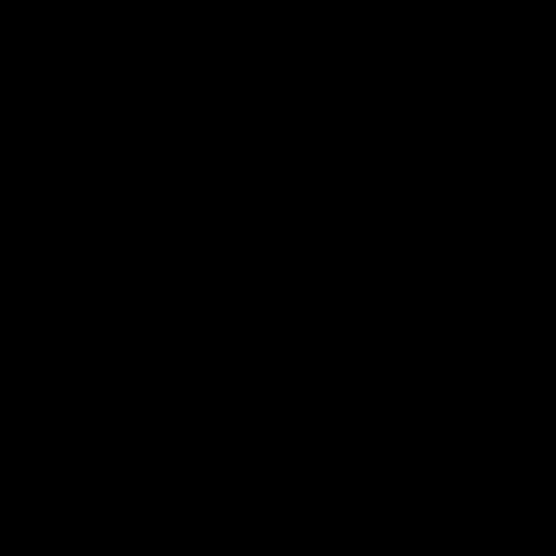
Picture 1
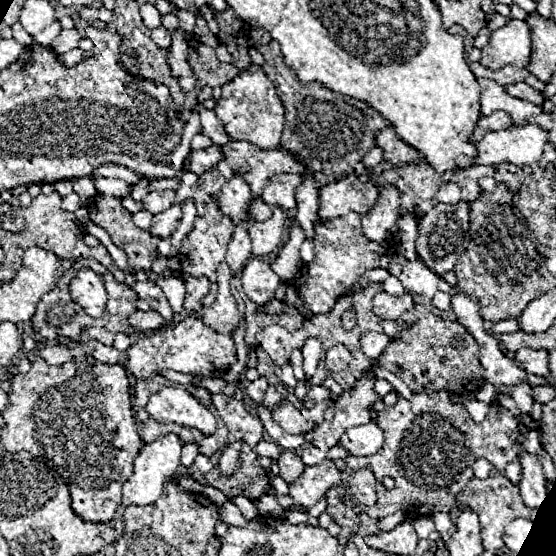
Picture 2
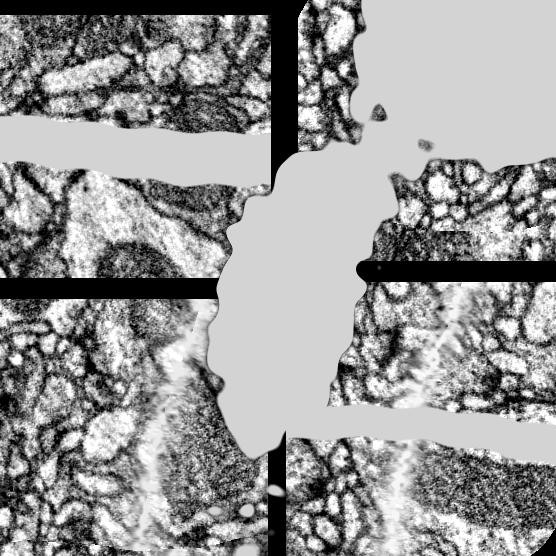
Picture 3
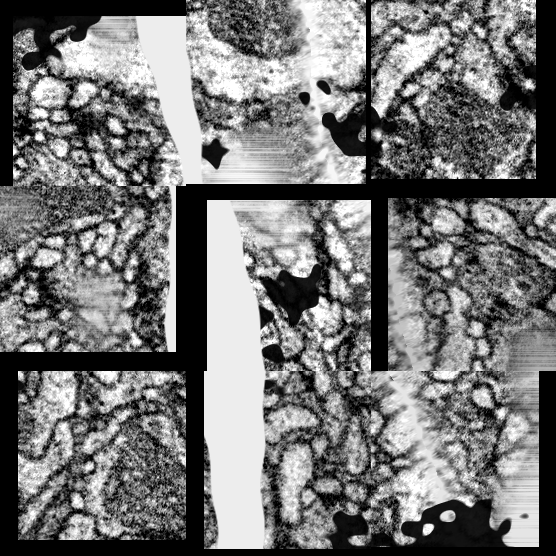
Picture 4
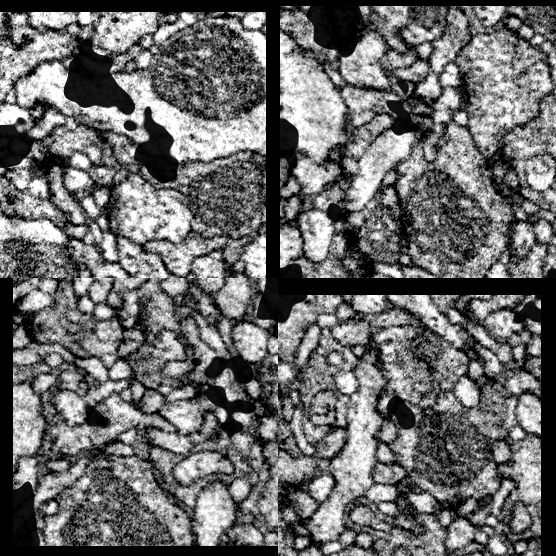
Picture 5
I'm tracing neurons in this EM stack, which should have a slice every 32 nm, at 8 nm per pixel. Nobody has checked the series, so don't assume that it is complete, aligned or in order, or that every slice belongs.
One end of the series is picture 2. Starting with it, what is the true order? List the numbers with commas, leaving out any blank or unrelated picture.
2, 4, 5, 3

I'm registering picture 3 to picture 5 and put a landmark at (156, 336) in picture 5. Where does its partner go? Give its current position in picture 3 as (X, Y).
(390, 323)

